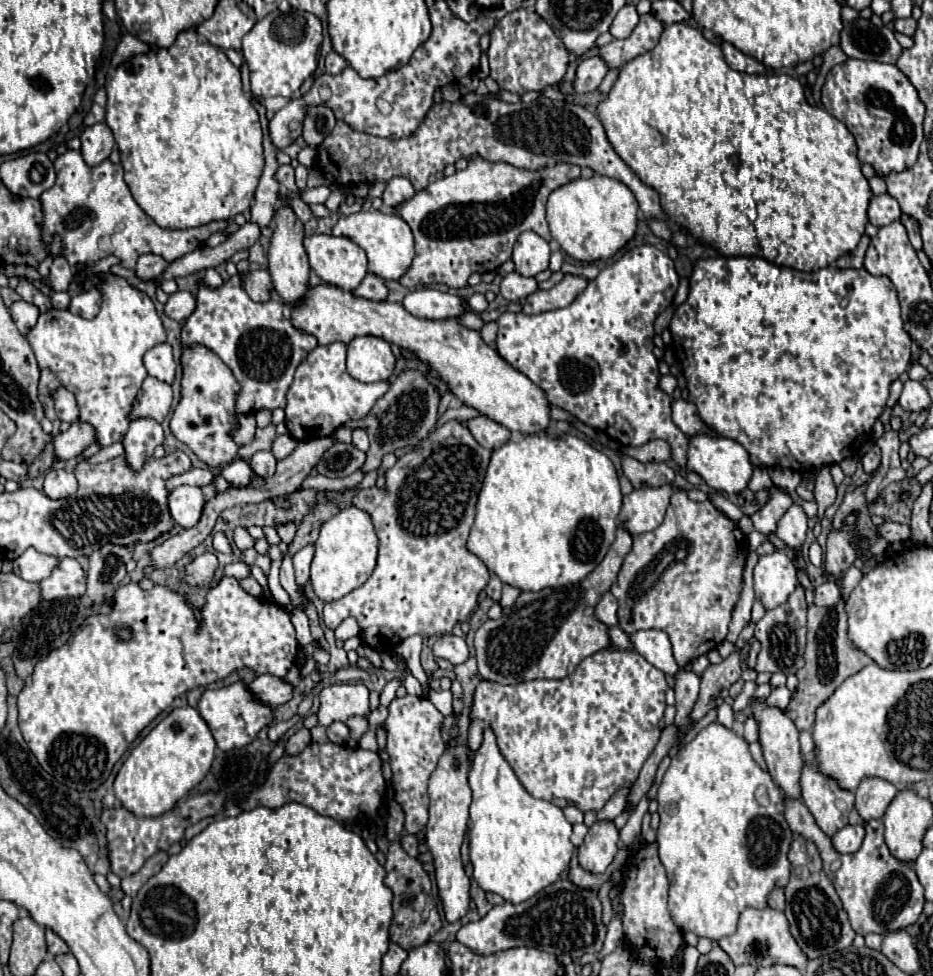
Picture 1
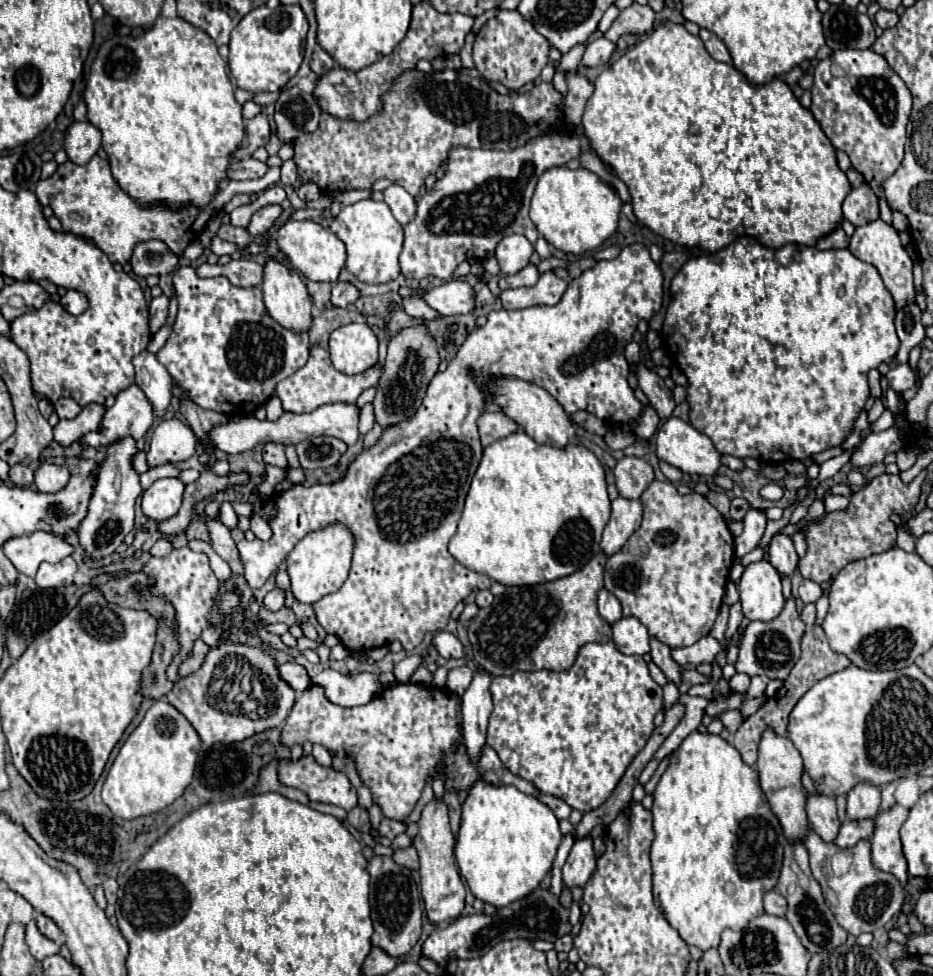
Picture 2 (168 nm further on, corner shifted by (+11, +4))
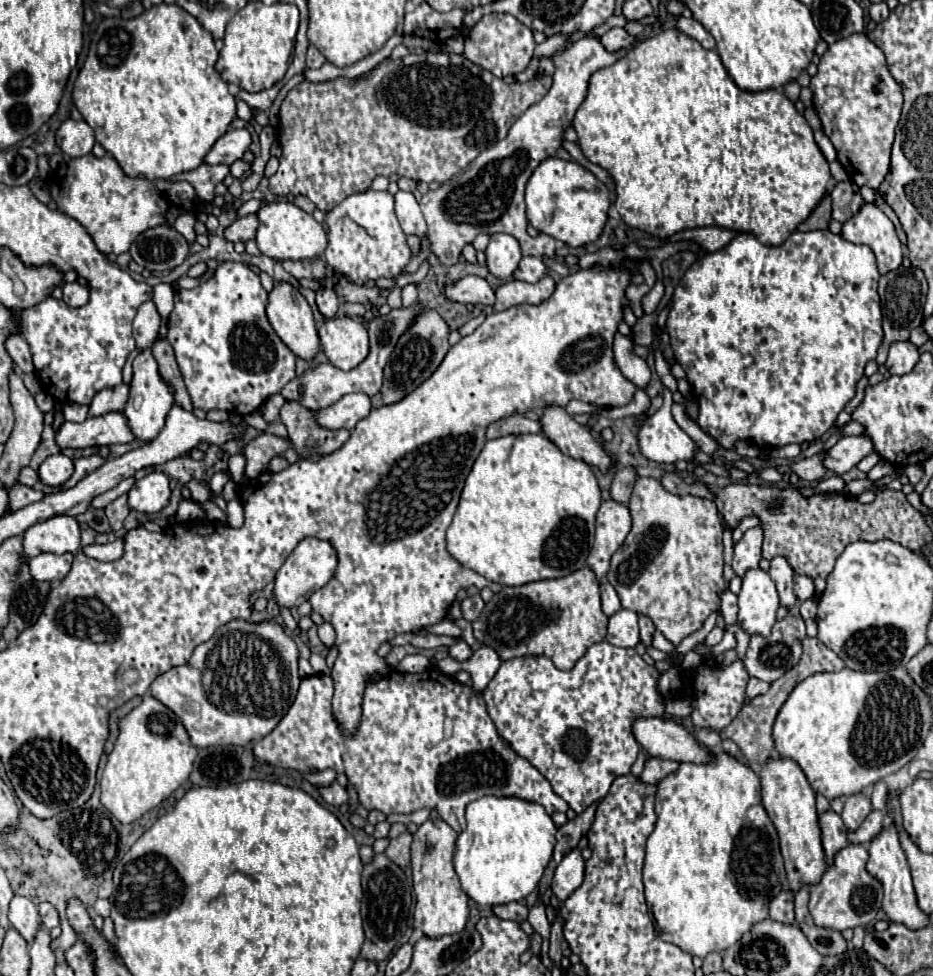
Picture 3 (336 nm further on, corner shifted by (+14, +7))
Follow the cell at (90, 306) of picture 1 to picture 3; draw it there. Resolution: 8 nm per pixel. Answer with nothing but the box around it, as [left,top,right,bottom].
[63,283,89,307]

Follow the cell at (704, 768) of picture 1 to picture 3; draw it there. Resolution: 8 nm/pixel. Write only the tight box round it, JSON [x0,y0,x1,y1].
[643,751,785,959]

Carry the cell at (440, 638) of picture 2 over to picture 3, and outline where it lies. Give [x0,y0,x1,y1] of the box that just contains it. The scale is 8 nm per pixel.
[449,639,471,661]

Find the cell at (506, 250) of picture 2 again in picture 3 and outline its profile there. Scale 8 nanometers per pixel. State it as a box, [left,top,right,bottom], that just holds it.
[485,233,521,281]

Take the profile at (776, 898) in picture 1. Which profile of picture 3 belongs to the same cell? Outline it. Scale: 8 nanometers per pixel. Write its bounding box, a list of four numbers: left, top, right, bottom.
[769,891,793,923]

